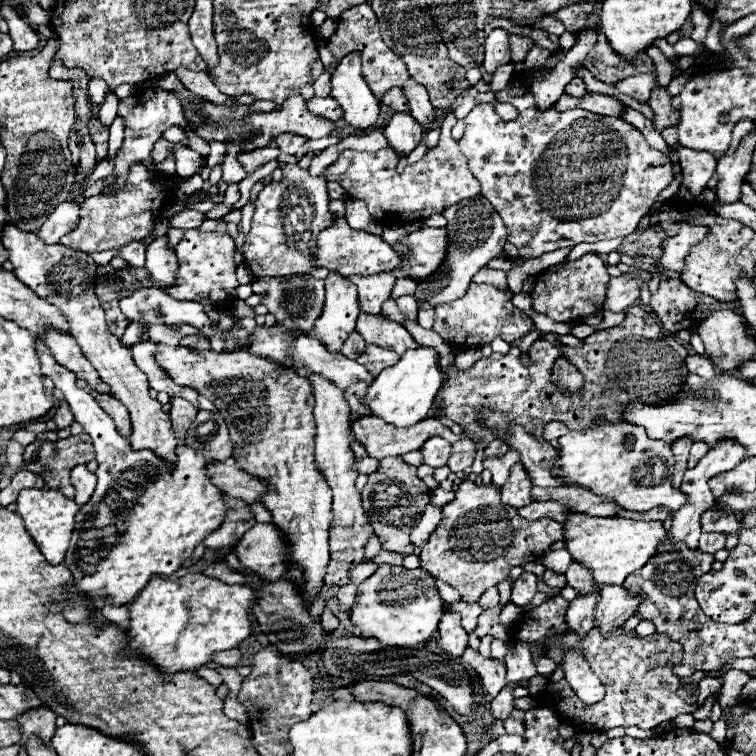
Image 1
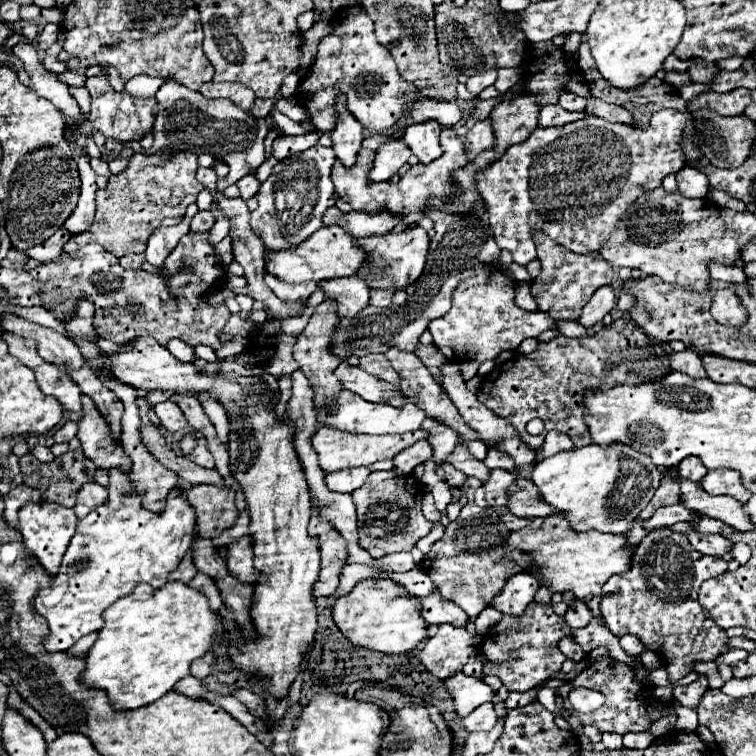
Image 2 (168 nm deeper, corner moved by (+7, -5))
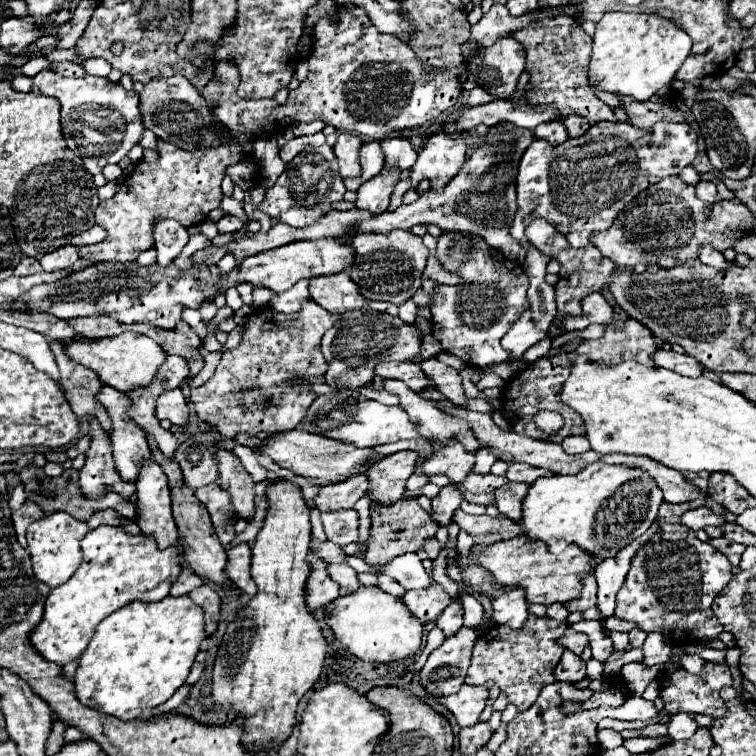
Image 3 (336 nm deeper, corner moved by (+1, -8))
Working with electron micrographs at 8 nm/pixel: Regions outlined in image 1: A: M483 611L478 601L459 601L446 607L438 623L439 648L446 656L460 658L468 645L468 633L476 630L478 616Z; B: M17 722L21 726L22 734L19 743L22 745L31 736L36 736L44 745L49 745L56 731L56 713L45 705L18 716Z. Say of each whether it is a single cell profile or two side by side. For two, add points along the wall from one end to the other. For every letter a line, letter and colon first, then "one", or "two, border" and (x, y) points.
A: two, border (447, 607), (460, 617), (460, 625), (467, 633)
B: one

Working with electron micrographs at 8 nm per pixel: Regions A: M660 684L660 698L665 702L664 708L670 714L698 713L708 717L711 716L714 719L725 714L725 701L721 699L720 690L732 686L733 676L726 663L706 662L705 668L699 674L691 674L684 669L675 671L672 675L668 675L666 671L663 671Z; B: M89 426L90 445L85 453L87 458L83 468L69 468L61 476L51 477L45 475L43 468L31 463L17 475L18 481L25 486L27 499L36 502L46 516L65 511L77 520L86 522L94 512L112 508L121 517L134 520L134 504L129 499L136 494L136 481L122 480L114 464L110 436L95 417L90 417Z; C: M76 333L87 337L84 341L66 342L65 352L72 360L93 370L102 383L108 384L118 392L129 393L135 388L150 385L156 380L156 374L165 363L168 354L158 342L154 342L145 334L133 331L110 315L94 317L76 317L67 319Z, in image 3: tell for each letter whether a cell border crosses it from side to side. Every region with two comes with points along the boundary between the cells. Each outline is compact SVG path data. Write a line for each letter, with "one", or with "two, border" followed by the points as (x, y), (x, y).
A: one
B: two, border (80, 470), (78, 486), (86, 496), (98, 497), (111, 487), (125, 499), (128, 499)
C: two, border (132, 331), (126, 330), (112, 336), (88, 339)

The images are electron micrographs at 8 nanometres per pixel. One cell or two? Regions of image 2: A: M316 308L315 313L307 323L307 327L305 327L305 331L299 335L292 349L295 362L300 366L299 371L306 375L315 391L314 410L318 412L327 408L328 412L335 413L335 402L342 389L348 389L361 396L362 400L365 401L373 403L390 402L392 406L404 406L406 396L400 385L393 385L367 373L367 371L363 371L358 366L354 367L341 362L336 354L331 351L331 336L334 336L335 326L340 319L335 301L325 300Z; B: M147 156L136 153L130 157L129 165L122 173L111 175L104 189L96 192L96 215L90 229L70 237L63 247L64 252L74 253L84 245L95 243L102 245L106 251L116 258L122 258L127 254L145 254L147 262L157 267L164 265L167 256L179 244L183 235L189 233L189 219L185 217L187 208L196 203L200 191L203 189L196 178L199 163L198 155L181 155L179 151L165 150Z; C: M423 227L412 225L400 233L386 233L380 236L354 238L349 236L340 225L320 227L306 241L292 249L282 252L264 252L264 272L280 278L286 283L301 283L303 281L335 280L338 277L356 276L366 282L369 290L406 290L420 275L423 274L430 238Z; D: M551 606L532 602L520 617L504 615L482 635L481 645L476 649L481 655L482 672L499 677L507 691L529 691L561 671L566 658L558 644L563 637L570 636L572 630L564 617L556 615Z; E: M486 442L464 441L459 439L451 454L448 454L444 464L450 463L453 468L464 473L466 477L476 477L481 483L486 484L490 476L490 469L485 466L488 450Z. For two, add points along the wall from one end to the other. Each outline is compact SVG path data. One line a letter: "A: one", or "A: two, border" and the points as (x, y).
A: two, border (342, 362), (333, 371), (342, 388)
B: two, border (184, 216), (174, 225), (159, 226), (146, 240), (144, 253)
C: two, border (354, 238), (353, 242), (366, 255), (366, 259), (357, 270), (356, 275)
D: one
E: two, border (459, 442), (471, 453), (483, 462)

